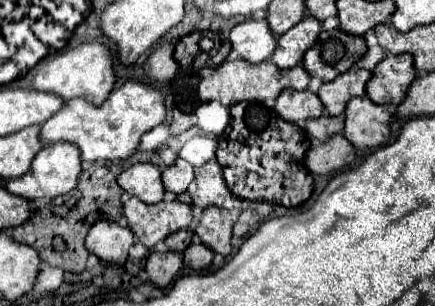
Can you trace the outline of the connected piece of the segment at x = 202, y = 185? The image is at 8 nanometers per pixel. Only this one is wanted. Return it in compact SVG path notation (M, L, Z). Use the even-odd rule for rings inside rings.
M209 160L197 170L195 180L189 186L189 192L191 192L193 204L199 208L219 206L231 212L241 210L241 200L235 194L231 194L231 190L225 186L221 166L217 160Z

